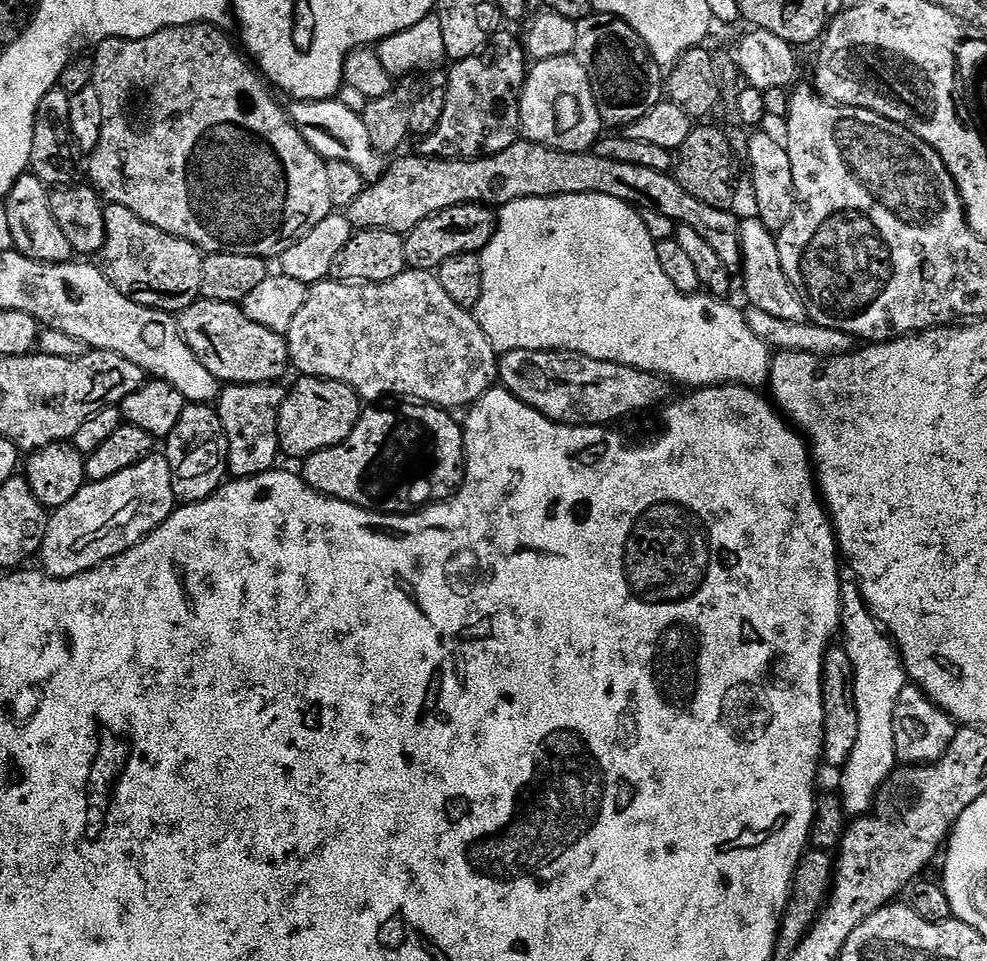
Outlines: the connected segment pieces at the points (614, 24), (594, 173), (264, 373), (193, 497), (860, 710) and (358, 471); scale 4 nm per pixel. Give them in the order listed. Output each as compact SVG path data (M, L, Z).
M593 14L576 21L578 42L576 43L575 56L582 62L582 70L590 78L590 86L594 90L594 98L598 102L601 121L605 125L617 124L623 126L642 118L642 114L654 110L654 106L662 103L666 96L666 76L654 62L646 42L628 24L623 24L616 16Z
M523 138L516 141L510 150L502 150L493 156L483 156L481 160L438 160L431 161L427 156L413 154L401 155L401 160L393 159L384 169L384 173L371 181L354 198L354 202L346 209L348 221L353 229L390 230L407 234L426 218L438 214L447 208L459 204L487 204L503 206L521 200L522 198L546 198L547 196L565 196L566 194L606 194L610 198L618 198L632 205L637 210L658 210L658 214L666 214L666 218L676 221L677 225L691 226L704 241L710 242L711 248L722 258L722 266L729 270L739 269L742 265L742 250L740 249L740 221L735 211L706 206L706 202L698 202L694 194L686 194L676 181L675 175L668 172L650 170L650 166L630 166L630 162L613 162L610 158L598 158L595 150L587 152L563 152L547 148L541 144L531 144Z
M201 298L179 313L178 331L194 350L194 358L225 385L280 382L285 379L284 371L289 371L287 339L279 332L266 330L266 326L258 326L258 322L250 322L240 304Z
M185 403L182 418L178 418L178 426L166 437L166 444L170 470L174 474L174 494L181 505L197 504L220 489L228 466L228 439L219 411L212 404Z
M848 578L840 586L840 627L839 635L844 635L842 647L846 654L850 654L850 666L854 666L854 706L858 714L858 742L854 742L854 754L839 769L840 788L838 795L845 813L855 818L869 813L874 806L878 793L883 788L892 773L898 767L896 759L896 747L894 746L894 706L898 706L898 694L902 694L904 688L909 687L908 672L904 668L904 660L900 657L900 649L896 647L891 636L876 621L868 608L867 602L855 579Z
M408 402L405 405L401 412L395 412L392 408L380 408L384 406L365 407L350 438L346 438L338 446L318 450L306 457L302 464L305 482L321 496L385 514L408 514L413 511L414 506L427 506L455 496L464 482L466 467L461 421L455 420L451 411L431 404Z

